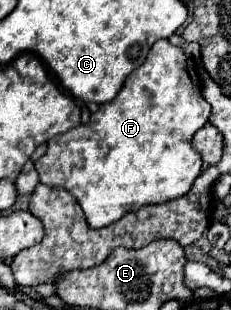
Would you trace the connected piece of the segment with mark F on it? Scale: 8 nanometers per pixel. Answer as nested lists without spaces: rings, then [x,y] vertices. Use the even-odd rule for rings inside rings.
[[[166,38],[156,42],[146,62],[128,76],[120,94],[112,102],[100,104],[88,124],[48,140],[46,154],[36,160],[40,182],[64,186],[74,194],[92,228],[108,226],[112,220],[120,220],[124,214],[136,212],[144,204],[162,204],[184,196],[192,188],[194,178],[202,172],[202,156],[192,148],[192,136],[210,116],[210,106],[202,98],[200,80],[192,74],[192,64],[192,58],[180,46],[170,44]]]

